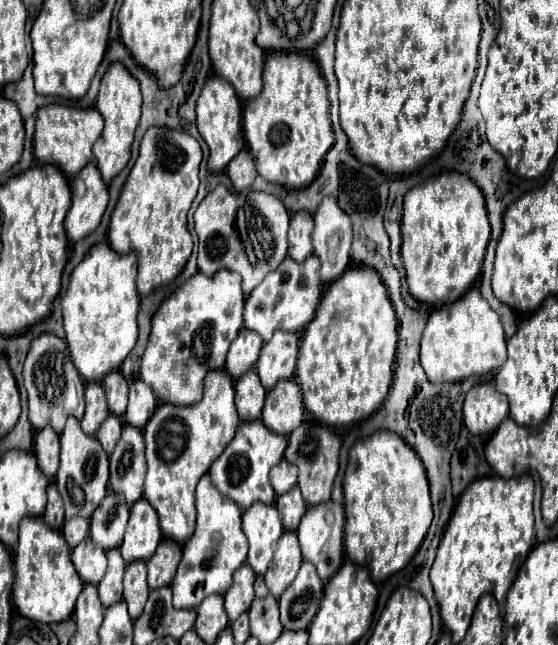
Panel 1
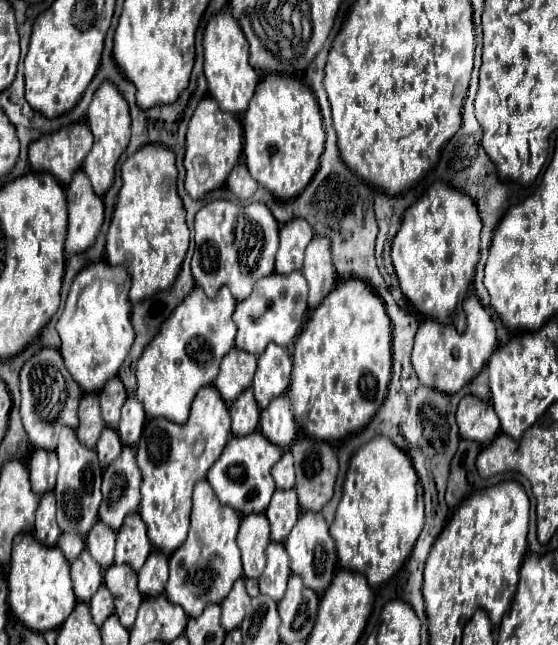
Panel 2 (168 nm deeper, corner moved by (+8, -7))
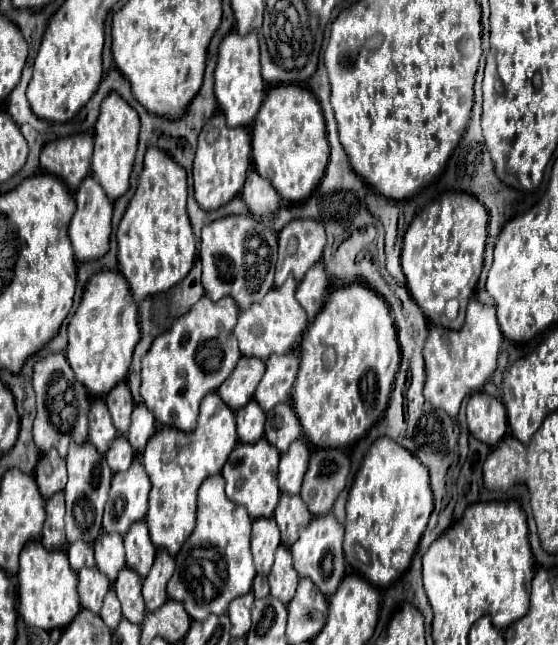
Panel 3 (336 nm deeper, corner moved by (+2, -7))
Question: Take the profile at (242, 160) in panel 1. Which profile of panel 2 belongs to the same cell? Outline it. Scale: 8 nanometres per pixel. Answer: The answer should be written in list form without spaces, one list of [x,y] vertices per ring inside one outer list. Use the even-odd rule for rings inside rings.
[[[238,163],[232,173],[228,175],[226,181],[228,189],[238,197],[238,199],[248,199],[254,195],[254,191],[258,189],[258,183],[248,175],[248,169],[244,167],[244,163]]]

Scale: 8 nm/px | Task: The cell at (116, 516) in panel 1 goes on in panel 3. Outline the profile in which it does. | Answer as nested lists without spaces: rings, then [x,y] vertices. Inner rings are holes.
[[[102,533],[94,541],[94,551],[96,551],[96,563],[98,569],[108,577],[110,583],[116,581],[118,571],[124,569],[124,545],[122,545],[122,535],[106,535]]]

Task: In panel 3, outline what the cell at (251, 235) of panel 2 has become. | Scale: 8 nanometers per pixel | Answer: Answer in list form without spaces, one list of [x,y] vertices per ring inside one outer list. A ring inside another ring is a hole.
[[[228,215],[216,219],[202,229],[200,261],[206,295],[210,299],[222,299],[230,295],[244,311],[252,303],[260,303],[264,295],[274,287],[274,267],[278,261],[276,231],[248,215]]]

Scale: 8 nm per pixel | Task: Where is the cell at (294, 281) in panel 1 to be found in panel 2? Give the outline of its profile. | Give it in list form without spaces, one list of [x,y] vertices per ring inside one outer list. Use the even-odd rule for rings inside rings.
[[[292,271],[290,275],[272,273],[256,281],[252,295],[240,301],[232,315],[232,321],[238,329],[236,347],[242,351],[250,351],[252,355],[260,355],[260,351],[264,351],[268,343],[290,345],[304,325],[308,311],[306,299],[308,299],[308,283],[302,271]]]

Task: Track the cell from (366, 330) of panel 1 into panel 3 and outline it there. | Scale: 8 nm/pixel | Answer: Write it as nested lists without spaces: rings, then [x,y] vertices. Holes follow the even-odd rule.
[[[360,283],[332,291],[308,327],[300,347],[302,357],[292,403],[304,435],[316,447],[352,445],[384,415],[400,367],[396,327],[386,301]],[[324,347],[336,351],[334,365],[324,359],[332,357]]]

